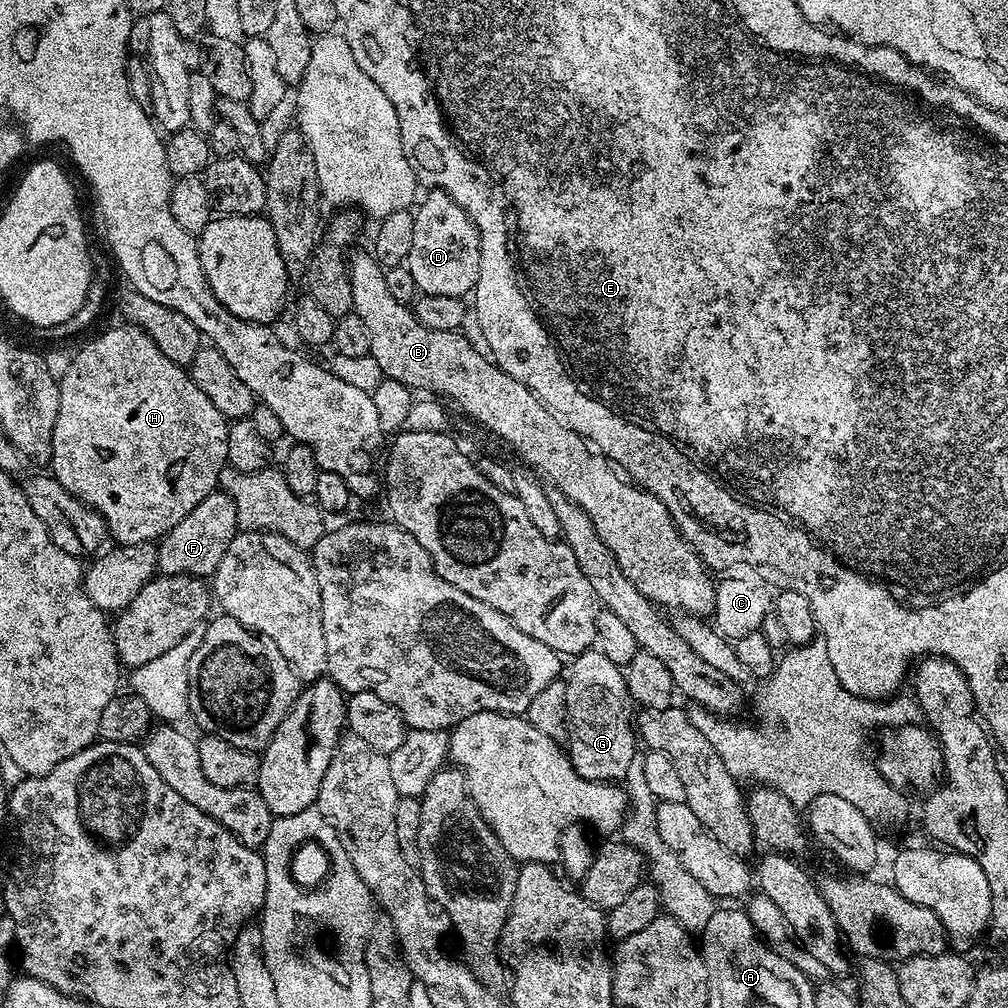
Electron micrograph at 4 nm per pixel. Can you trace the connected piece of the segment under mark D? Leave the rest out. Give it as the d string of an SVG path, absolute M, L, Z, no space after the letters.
M432 190L414 208L414 239L406 266L423 295L467 297L475 289L480 269L480 231L472 219L444 192Z

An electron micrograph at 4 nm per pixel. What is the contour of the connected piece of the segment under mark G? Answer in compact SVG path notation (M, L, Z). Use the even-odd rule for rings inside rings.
M598 650L580 653L571 661L572 673L566 676L568 738L566 751L574 770L587 780L623 781L630 762L638 758L638 732L634 727L634 701L621 665L610 662Z

